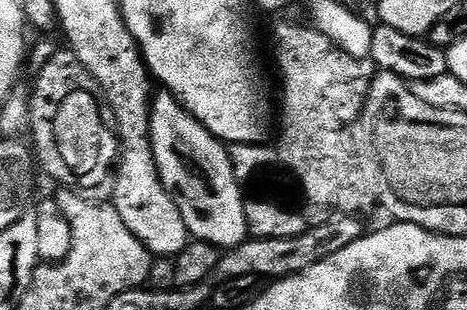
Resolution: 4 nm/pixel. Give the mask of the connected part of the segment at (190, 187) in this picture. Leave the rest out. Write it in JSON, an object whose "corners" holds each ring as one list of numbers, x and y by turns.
{"corners":[[169,93,155,94,152,99,152,106,150,109,150,147,154,151,154,160,160,169,160,174,169,190,174,193,174,203,182,212,184,221,186,222,187,232,195,240,198,241,219,241,218,239,234,239,230,241,242,241,247,238,248,232,246,230,246,199,237,191,237,186,230,187,226,191,226,203,186,203,184,196,180,195,178,191,202,191,206,187,206,183,210,183,214,179,214,175,210,172,210,167,197,155,194,151,178,151,174,156,170,156,170,147,211,147,212,150,223,150,224,144,221,139,217,137,204,126,199,123,185,107,182,106,179,100,175,99]]}

